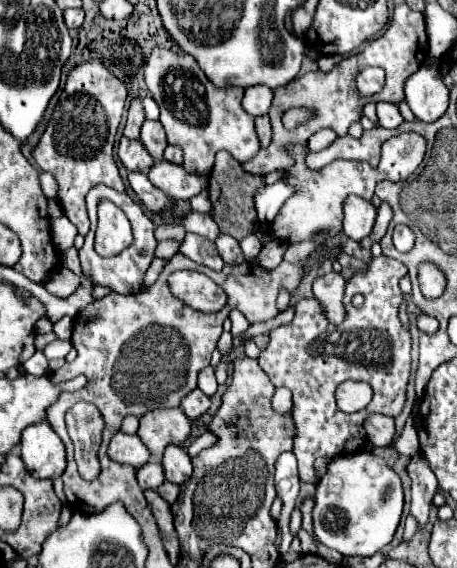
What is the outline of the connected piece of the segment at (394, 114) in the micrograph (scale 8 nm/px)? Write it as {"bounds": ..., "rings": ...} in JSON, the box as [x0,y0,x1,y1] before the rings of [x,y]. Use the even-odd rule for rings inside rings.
{"bounds":[378,102,404,128],"rings":[[[378,102],[378,120],[384,128],[398,128],[404,122],[404,116],[400,114],[396,104]]]}

